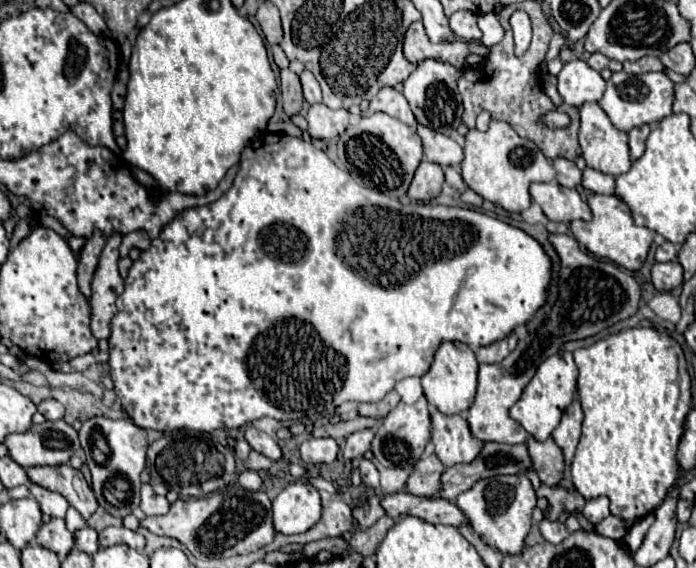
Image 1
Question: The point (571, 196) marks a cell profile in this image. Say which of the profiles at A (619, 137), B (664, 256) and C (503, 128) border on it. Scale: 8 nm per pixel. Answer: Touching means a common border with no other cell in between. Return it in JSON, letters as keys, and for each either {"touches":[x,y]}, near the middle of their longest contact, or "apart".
{"A":"apart","B":"apart","C":{"touches":[536,181]}}

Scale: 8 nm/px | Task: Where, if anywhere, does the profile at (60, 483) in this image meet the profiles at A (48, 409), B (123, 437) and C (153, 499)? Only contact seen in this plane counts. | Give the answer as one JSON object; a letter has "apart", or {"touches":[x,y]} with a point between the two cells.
{"A":"apart","B":{"touches":[94,496]},"C":"apart"}

